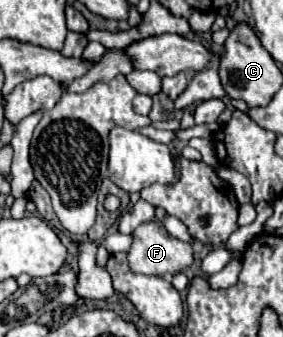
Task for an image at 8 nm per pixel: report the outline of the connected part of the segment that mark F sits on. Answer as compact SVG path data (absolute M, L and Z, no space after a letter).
M153 219L133 233L135 241L129 251L129 267L143 275L173 275L193 263L191 243L171 237L163 225Z

